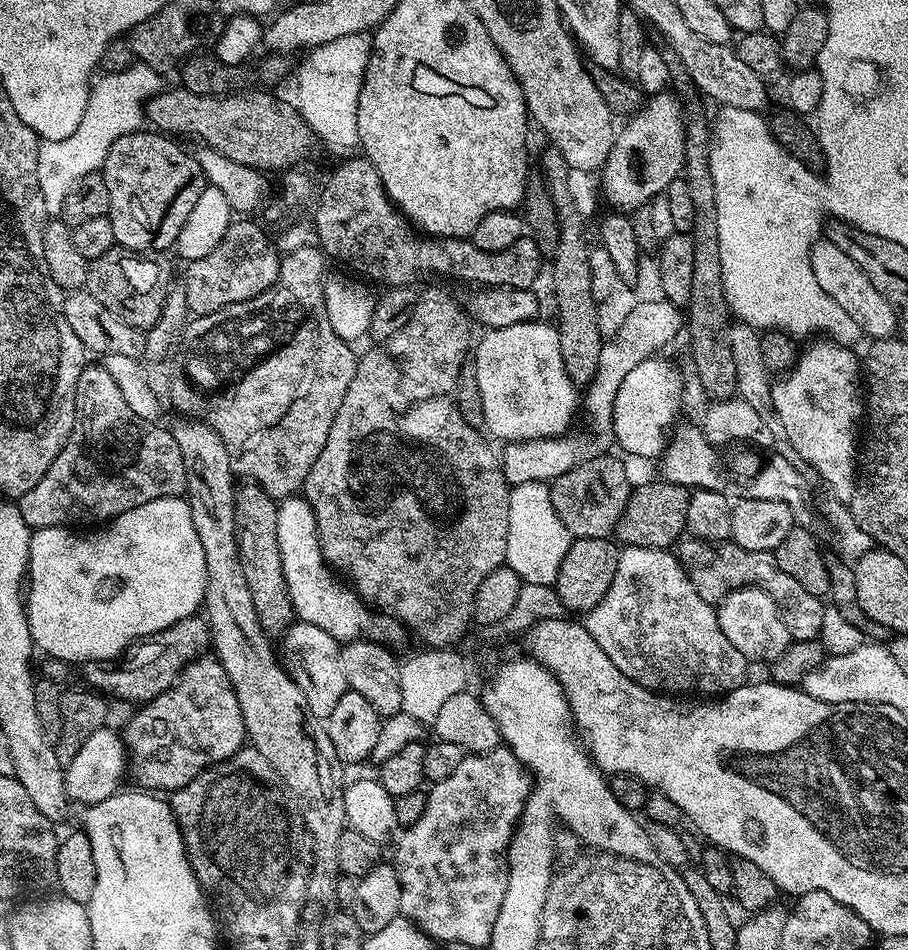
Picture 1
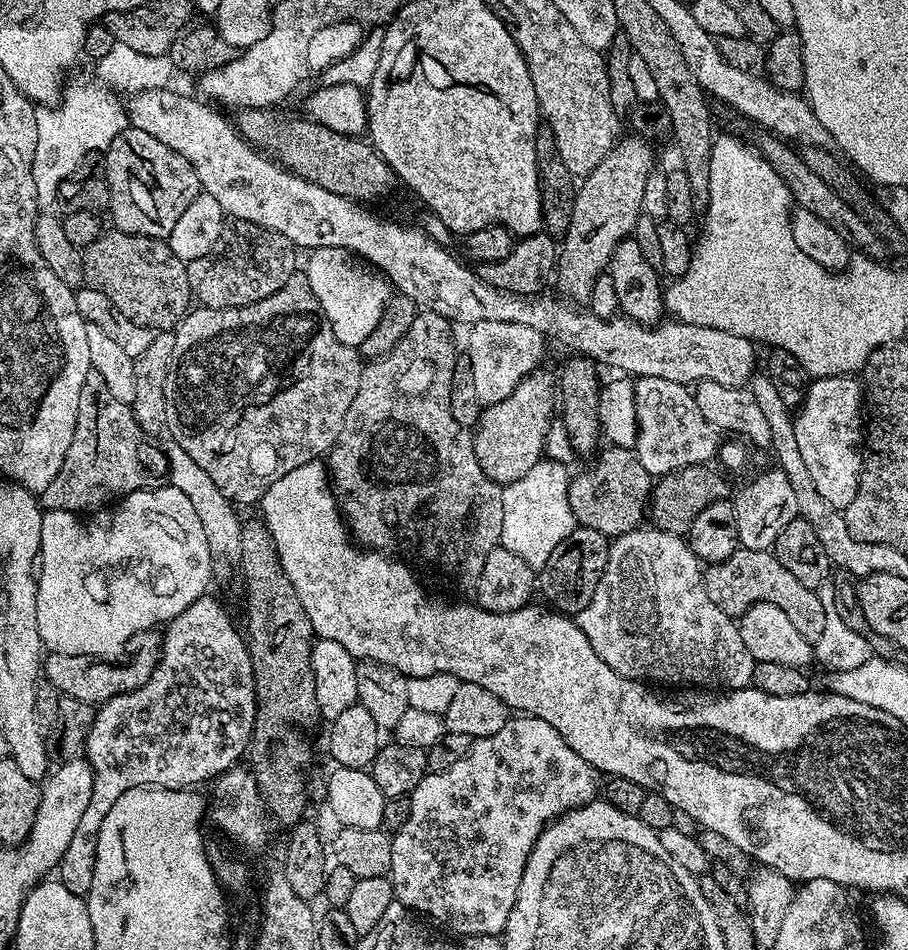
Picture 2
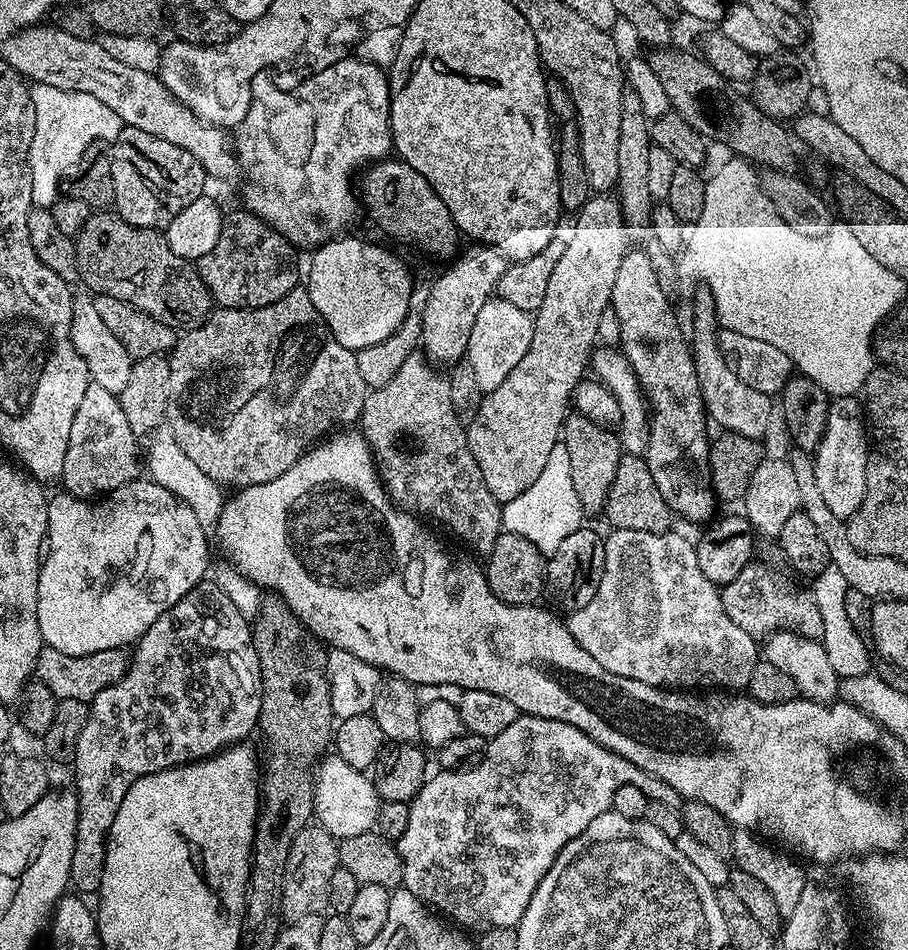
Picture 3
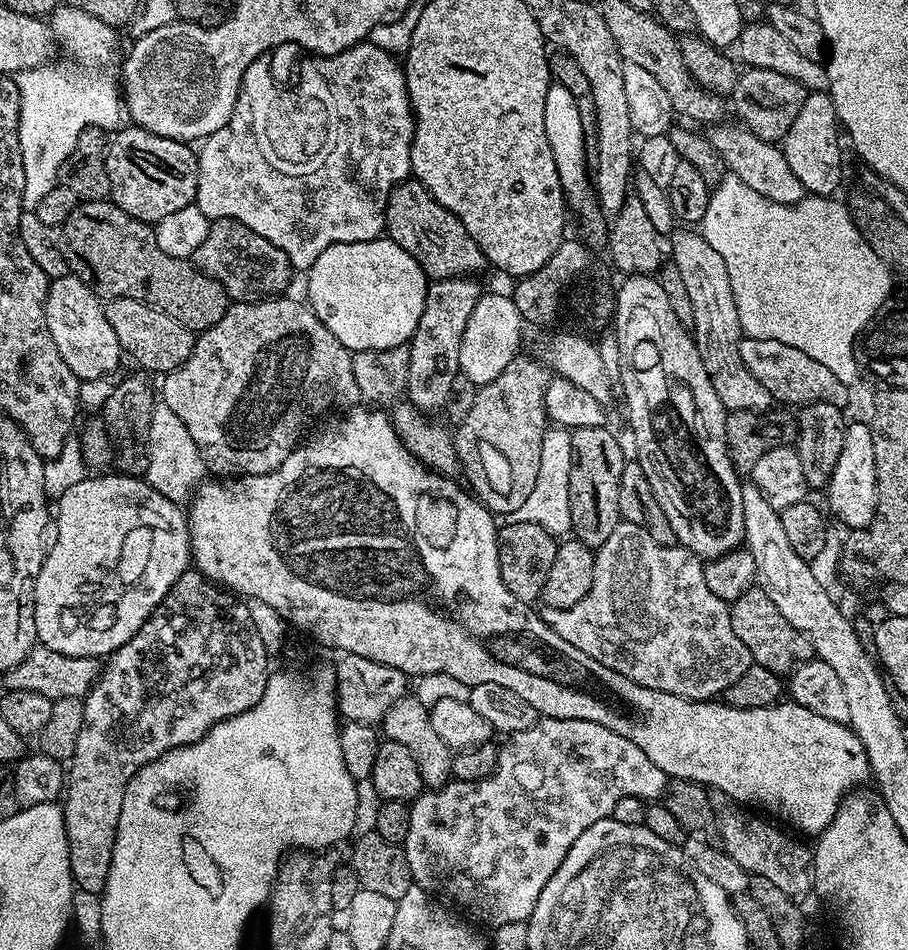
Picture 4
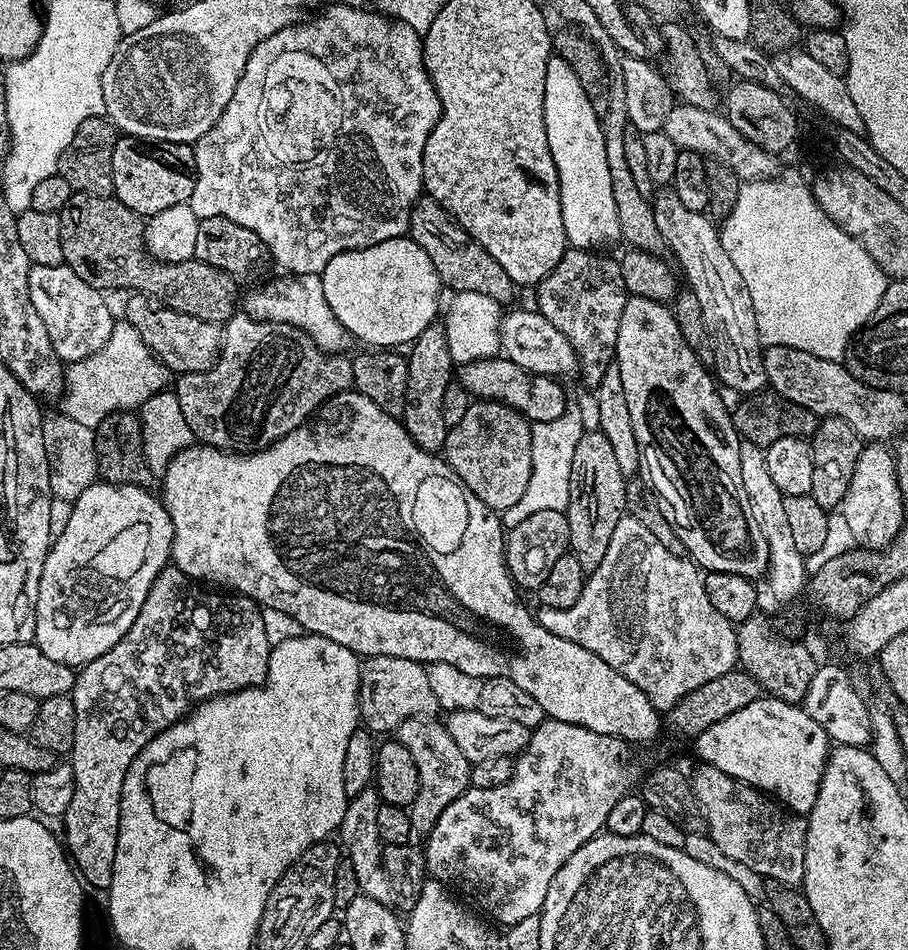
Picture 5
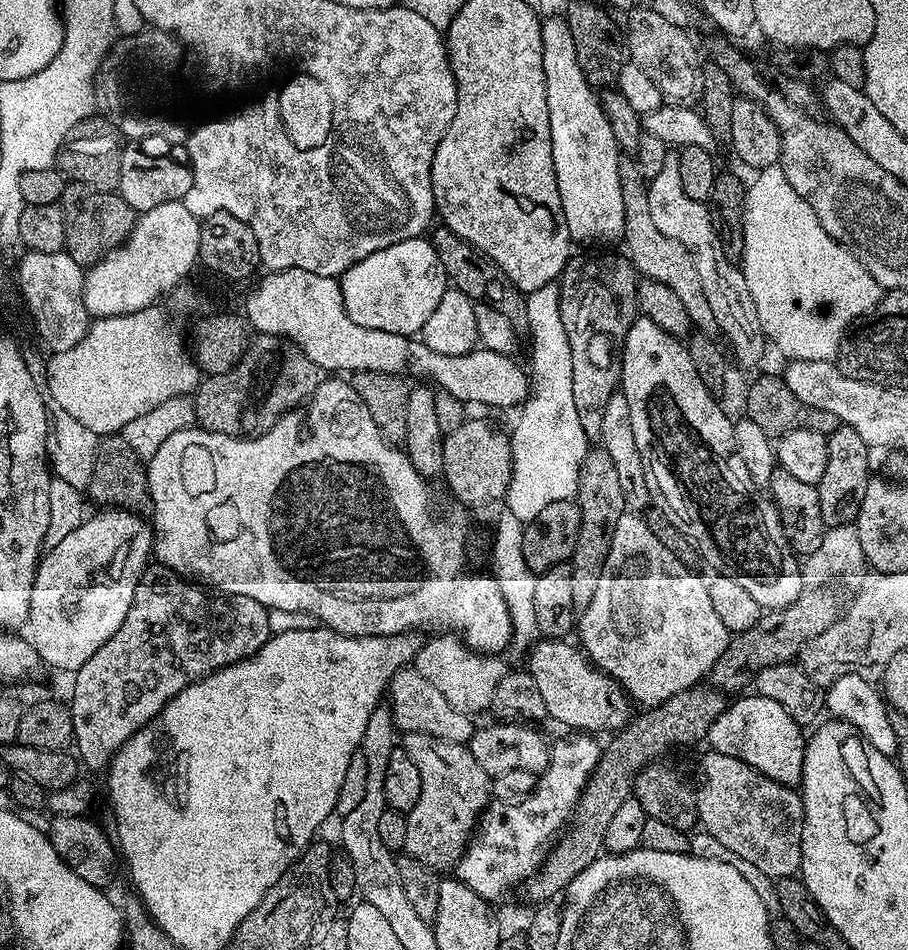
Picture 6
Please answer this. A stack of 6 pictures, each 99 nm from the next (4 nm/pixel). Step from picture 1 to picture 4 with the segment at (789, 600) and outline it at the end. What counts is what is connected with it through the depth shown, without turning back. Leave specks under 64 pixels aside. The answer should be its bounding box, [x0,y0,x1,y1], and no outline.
[728,586,813,674]

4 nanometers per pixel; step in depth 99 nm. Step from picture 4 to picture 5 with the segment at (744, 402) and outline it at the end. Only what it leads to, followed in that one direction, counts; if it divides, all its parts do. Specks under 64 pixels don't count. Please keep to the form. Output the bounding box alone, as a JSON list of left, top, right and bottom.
[652,190,768,394]

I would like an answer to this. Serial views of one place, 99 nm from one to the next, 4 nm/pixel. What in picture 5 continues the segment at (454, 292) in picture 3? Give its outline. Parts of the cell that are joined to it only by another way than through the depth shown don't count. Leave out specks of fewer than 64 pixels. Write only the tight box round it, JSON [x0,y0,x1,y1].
[402,322,454,453]

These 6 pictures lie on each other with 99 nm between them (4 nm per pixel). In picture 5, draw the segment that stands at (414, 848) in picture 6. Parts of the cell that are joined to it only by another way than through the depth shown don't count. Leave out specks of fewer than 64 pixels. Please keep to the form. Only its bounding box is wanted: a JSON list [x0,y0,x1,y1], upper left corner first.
[395,716,472,834]

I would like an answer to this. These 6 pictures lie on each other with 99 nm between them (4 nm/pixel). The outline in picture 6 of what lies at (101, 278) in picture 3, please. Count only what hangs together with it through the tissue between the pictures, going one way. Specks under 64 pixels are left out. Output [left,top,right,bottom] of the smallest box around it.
[58,183,138,266]

